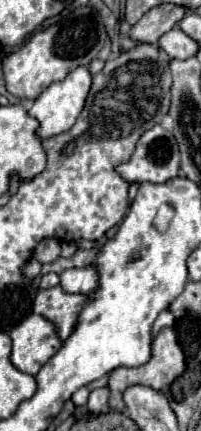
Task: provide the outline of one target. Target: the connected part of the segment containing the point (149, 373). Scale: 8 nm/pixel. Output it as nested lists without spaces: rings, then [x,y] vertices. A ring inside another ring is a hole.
[[[162,328],[156,336],[156,340],[152,342],[152,358],[142,364],[142,366],[136,366],[136,368],[116,368],[110,372],[110,382],[108,382],[108,388],[110,388],[110,410],[118,410],[122,412],[126,406],[124,406],[124,390],[130,388],[130,386],[150,386],[154,390],[164,390],[166,386],[170,386],[180,374],[184,372],[184,354],[182,354],[182,348],[178,346],[176,342],[176,334],[172,328]]]

